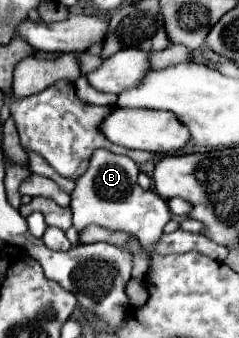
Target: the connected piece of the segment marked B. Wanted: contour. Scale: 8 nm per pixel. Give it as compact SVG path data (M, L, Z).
M104 149L96 151L86 173L76 179L76 189L72 191L70 209L74 213L74 229L82 231L86 225L102 225L106 229L126 231L138 237L140 247L146 253L152 253L160 241L160 235L164 233L164 225L170 221L170 209L166 199L154 191L144 191L136 183L136 177L138 165L132 159Z

